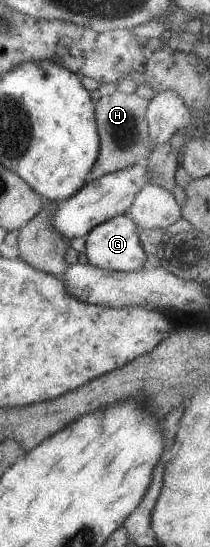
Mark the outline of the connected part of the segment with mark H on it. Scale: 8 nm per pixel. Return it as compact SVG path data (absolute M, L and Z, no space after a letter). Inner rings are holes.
M116 91L114 94L100 98L95 105L95 117L99 134L99 153L97 161L91 170L91 178L115 173L136 164L146 161L155 150L155 140L149 133L147 108L149 100L137 93L123 93Z

